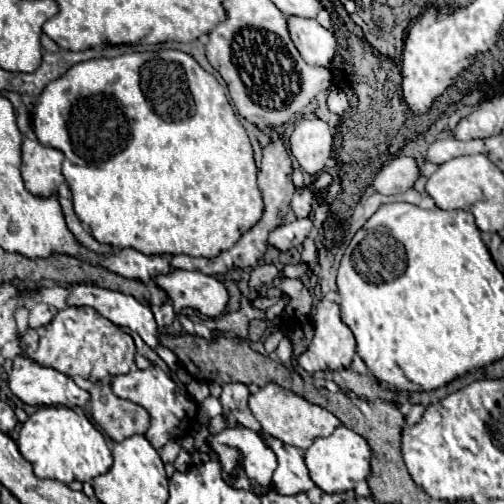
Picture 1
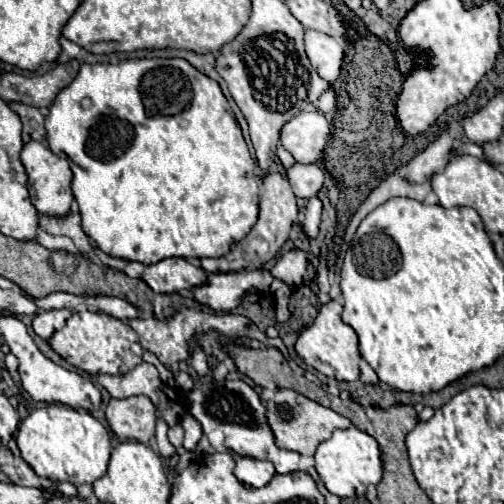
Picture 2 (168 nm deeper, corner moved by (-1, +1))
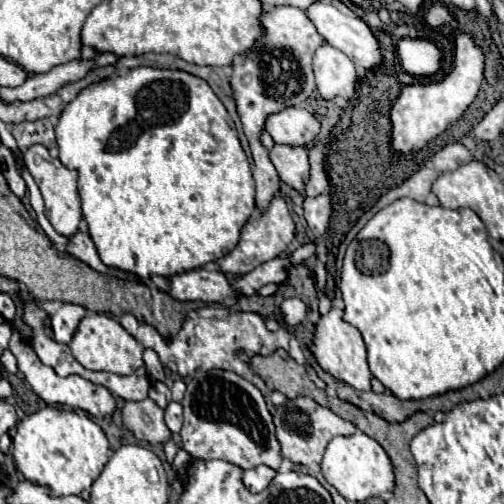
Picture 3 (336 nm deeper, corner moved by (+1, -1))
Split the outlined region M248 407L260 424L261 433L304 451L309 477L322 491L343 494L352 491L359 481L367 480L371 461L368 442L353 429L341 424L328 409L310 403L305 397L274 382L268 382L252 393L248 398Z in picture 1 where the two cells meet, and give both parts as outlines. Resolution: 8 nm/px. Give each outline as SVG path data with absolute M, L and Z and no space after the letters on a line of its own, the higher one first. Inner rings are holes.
M268 382L248 398L248 407L256 421L260 424L261 433L275 437L286 445L292 445L304 451L312 445L316 437L329 437L341 422L324 407L310 403L305 397L283 389L280 384Z
M341 424L329 437L316 437L312 445L304 450L304 463L309 477L326 493L352 491L359 481L367 480L370 473L371 449L365 438Z

